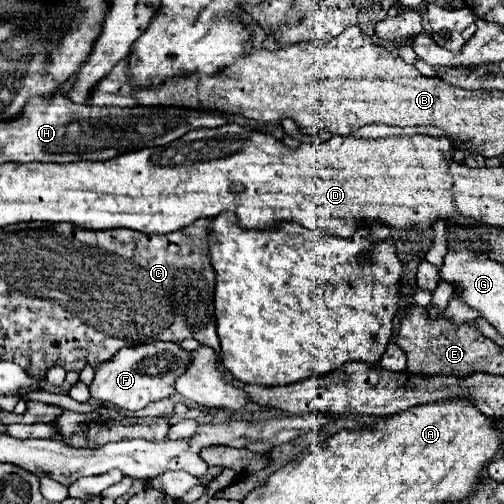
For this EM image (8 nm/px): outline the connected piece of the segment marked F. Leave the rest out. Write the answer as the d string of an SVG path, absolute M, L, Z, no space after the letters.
M149 343L125 347L117 353L117 357L113 357L113 361L95 369L95 379L89 387L91 397L129 411L143 409L149 401L171 397L175 393L173 381L187 369L189 357L191 353L181 349L177 343Z

